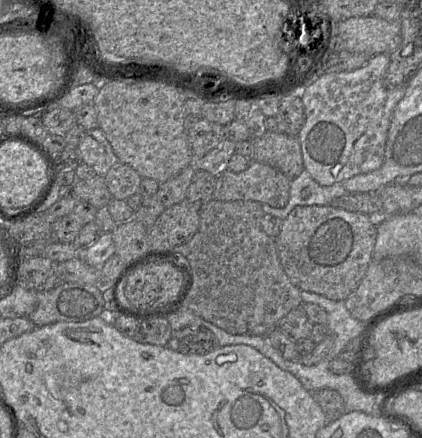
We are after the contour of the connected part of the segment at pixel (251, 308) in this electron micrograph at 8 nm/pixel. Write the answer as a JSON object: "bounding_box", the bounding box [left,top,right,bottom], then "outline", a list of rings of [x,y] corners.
{"bounding_box":[174,199,303,336],"outline":[[[211,199],[209,202],[201,205],[200,222],[197,232],[186,243],[174,248],[186,257],[192,273],[192,287],[183,303],[183,307],[230,334],[266,336],[270,331],[278,328],[279,321],[288,312],[303,304],[301,290],[291,283],[281,265],[275,238],[267,235],[262,228],[262,218],[265,214],[262,204],[259,202]]]}

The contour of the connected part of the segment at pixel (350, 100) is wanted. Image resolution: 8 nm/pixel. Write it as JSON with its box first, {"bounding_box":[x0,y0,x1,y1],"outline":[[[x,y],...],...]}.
{"bounding_box":[297,54,406,186],"outline":[[[377,54],[360,68],[352,71],[322,74],[300,92],[305,122],[297,137],[301,145],[304,169],[322,186],[341,183],[353,176],[379,169],[384,161],[385,145],[395,107],[404,97],[406,85],[386,88],[384,75],[389,67],[388,54]]]}

